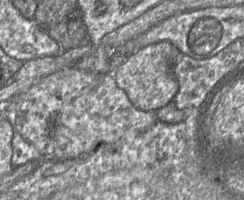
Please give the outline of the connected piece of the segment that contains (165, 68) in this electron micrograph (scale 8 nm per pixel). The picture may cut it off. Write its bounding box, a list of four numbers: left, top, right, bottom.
[113,41,180,111]

